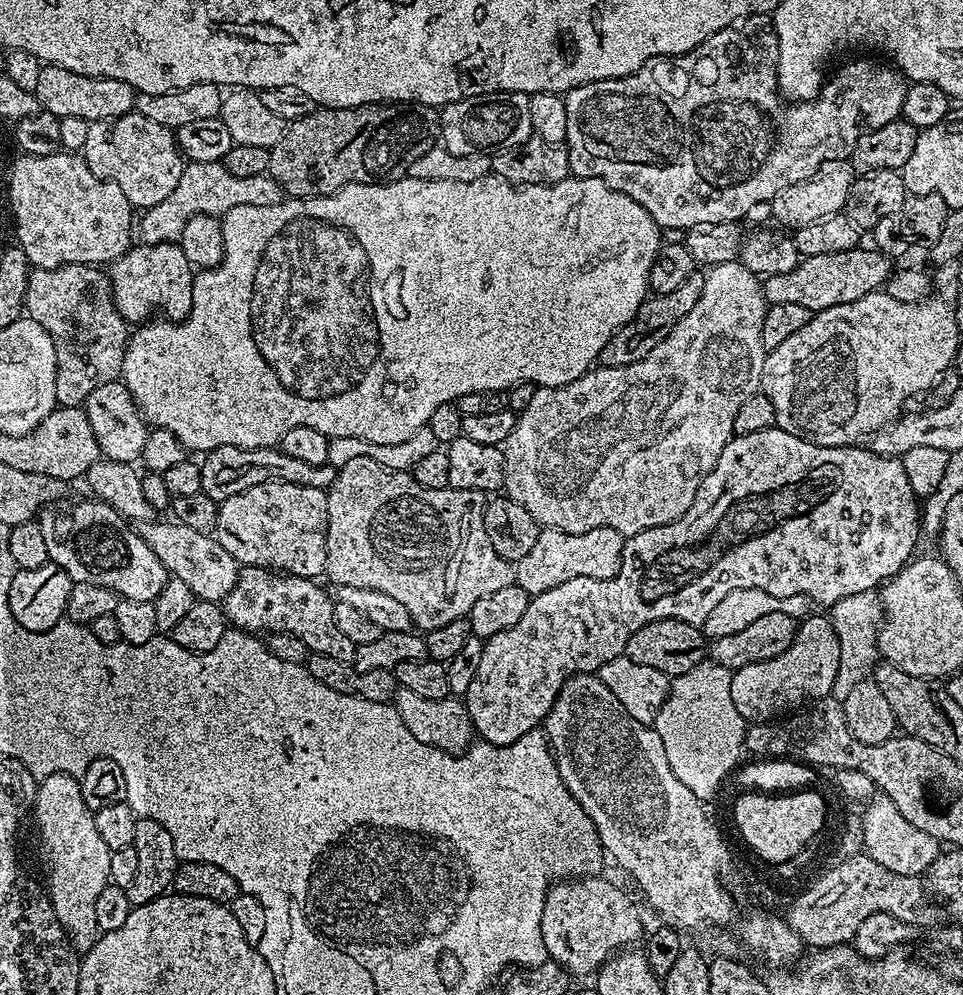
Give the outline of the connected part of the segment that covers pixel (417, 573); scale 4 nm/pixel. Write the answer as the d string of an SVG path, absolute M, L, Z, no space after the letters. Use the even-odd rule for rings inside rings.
M353 458L351 462L346 462L346 466L336 469L336 477L331 486L326 490L328 494L328 554L326 556L326 566L324 571L327 579L333 580L333 585L339 586L358 586L362 590L382 590L382 594L390 594L406 610L410 610L412 623L421 633L428 633L438 626L446 626L446 622L454 622L467 617L468 611L478 602L478 598L486 598L486 594L495 594L502 590L502 586L510 586L514 583L514 568L509 561L502 559L501 556L493 555L491 557L493 568L476 568L472 576L476 580L468 580L468 568L464 563L468 560L468 548L464 543L468 540L468 527L471 524L476 526L484 523L484 505L486 503L485 493L478 490L458 490L457 488L443 488L442 490L430 490L422 486L413 478L411 471L396 472L392 468L382 466L374 462L374 458Z

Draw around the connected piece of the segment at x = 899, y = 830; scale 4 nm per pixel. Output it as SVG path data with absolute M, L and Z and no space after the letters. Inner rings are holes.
M884 793L873 796L867 801L865 808L862 812L865 855L872 857L880 866L886 867L886 870L907 877L921 877L931 869L932 864L942 854L941 841L910 825L910 822L899 813L894 802Z

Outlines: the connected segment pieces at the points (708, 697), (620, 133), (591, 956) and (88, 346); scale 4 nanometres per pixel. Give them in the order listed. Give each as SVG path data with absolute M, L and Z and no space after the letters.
M705 662L686 670L686 674L671 681L668 699L658 709L654 717L654 727L666 746L666 758L682 783L692 788L692 793L701 798L712 796L720 788L724 779L733 775L734 769L741 763L740 752L745 751L744 733L746 722L738 709L734 707L734 698L730 698L732 672L715 662Z
M754 14L738 18L730 26L718 30L718 34L710 34L706 42L694 46L694 50L686 54L656 56L629 76L613 80L595 80L570 89L564 96L564 101L566 102L566 147L570 158L571 175L576 178L598 178L606 182L606 186L634 198L634 202L638 202L638 206L642 206L646 214L654 218L656 225L664 230L667 228L687 230L699 226L701 222L726 222L727 220L740 222L751 208L756 208L759 204L767 205L774 198L774 194L778 194L778 190L786 190L786 186L794 186L794 182L802 182L810 178L830 162L848 160L854 146L858 146L858 138L862 138L864 132L878 130L878 126L886 126L886 122L901 119L900 111L902 102L906 102L909 81L905 80L899 68L895 66L887 68L886 65L875 64L872 60L852 60L849 64L842 65L833 76L831 73L825 79L824 87L813 100L789 103L788 109L775 120L768 112L780 112L786 107L780 95L780 88L776 84L777 66L778 34L772 24L772 17L768 14Z
M594 875L556 882L544 897L542 942L549 957L576 978L591 977L599 972L611 956L635 945L632 943L646 932L640 921L640 908L632 901L631 894L600 879L599 875Z
M91 264L33 268L23 311L27 319L38 322L54 342L58 358L57 405L83 406L97 386L121 379L130 325L118 314L107 271Z

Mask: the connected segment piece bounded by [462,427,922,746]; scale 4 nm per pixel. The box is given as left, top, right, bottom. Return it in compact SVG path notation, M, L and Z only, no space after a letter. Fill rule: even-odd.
M777 427L758 430L758 434L733 435L722 450L714 470L710 470L710 474L706 474L702 486L698 486L698 494L694 498L690 510L686 510L686 514L682 514L682 518L678 518L666 526L642 530L637 536L625 539L622 566L614 578L609 580L570 578L570 582L562 582L558 586L554 586L554 590L546 590L542 594L531 597L526 606L526 614L522 614L522 619L516 625L510 626L510 630L502 630L502 634L494 634L489 640L484 641L482 659L478 661L478 671L474 674L474 682L470 682L470 690L462 698L472 719L475 735L483 743L497 746L518 742L518 738L530 734L530 730L543 725L544 719L548 717L562 690L562 686L571 676L578 672L595 673L606 662L624 655L624 647L626 642L630 642L630 634L634 634L634 630L642 630L642 626L655 620L685 620L697 626L703 625L710 610L714 610L714 606L718 606L718 602L722 602L722 598L726 598L726 594L730 594L734 590L757 588L771 596L781 598L799 596L812 602L817 600L820 604L831 606L847 596L870 592L887 584L893 576L897 576L908 565L909 560L913 559L914 553L917 551L917 549L915 550L916 543L922 540L920 526L922 504L910 486L910 478L906 476L903 459L879 456L869 447L860 447L831 448L830 446L822 446L798 438L794 434L786 434L786 430Z

